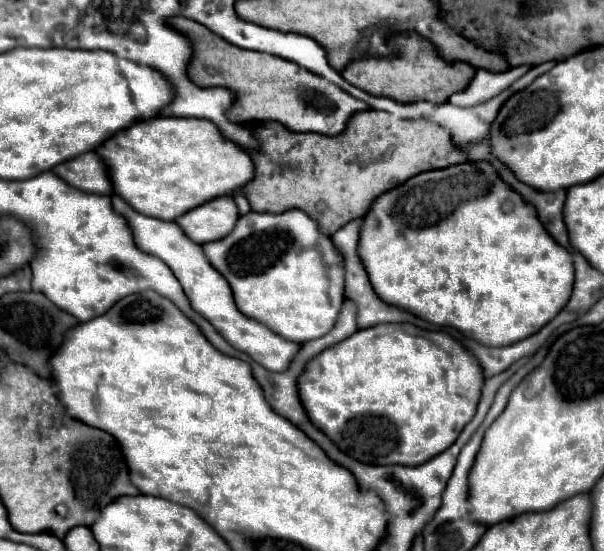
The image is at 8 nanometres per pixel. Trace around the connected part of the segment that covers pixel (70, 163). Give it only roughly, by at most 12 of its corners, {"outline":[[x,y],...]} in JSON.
{"outline":[[95,152],[53,168],[73,188],[113,194],[107,170]]}

